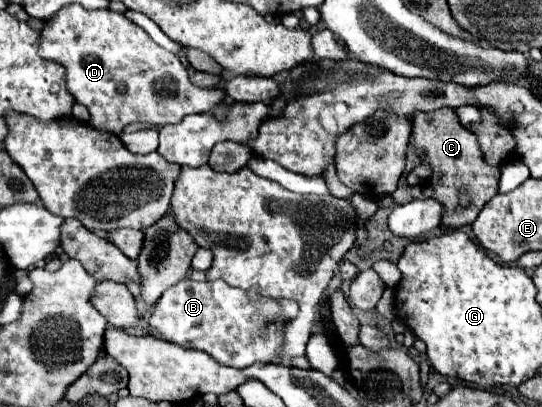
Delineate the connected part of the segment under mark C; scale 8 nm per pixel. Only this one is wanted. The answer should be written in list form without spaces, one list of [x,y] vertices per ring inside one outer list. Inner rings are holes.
[[[439,108],[433,112],[415,112],[413,114],[413,146],[421,154],[421,162],[431,166],[431,178],[427,186],[433,188],[433,198],[443,204],[443,230],[459,230],[471,224],[481,212],[483,204],[491,200],[491,194],[497,194],[499,168],[493,168],[485,162],[485,156],[479,148],[477,136],[463,126],[451,108]],[[465,194],[471,198],[471,206],[459,208],[459,198]]]

